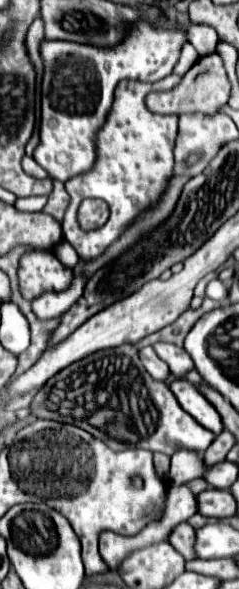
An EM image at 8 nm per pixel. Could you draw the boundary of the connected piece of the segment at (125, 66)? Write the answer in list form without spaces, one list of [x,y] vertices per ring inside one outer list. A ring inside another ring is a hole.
[[[137,21],[133,29],[129,29],[129,37],[125,37],[125,45],[117,45],[117,49],[97,49],[97,45],[79,45],[73,41],[43,41],[41,57],[43,57],[43,81],[41,81],[41,143],[37,145],[33,157],[35,161],[49,173],[51,179],[67,181],[83,171],[89,171],[95,161],[95,135],[97,129],[105,123],[105,113],[113,103],[113,91],[119,81],[135,79],[155,83],[173,73],[173,67],[179,61],[181,49],[187,43],[185,33],[181,29],[157,29],[157,25],[149,25],[149,21]]]

